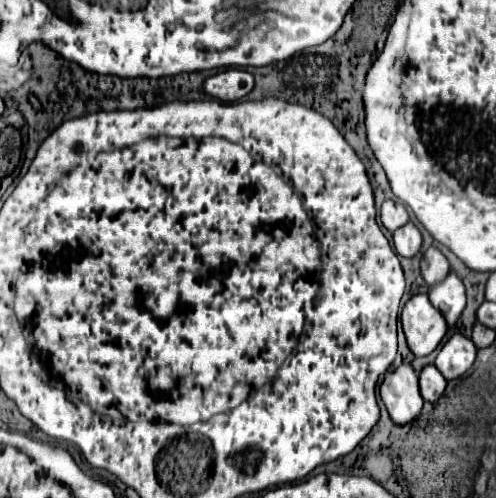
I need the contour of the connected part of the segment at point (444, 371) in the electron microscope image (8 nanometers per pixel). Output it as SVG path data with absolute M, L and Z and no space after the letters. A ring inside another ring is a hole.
M454 334L440 350L440 354L436 356L434 366L440 370L440 374L446 380L456 380L460 376L464 376L470 366L474 364L476 358L476 346L470 338L462 336L462 334Z

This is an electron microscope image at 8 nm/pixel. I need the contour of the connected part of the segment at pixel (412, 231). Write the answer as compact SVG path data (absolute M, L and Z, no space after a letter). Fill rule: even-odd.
M408 222L400 230L396 230L396 234L394 234L394 248L404 258L412 258L412 256L416 256L420 252L420 248L422 248L422 234L418 232L418 228L412 222Z

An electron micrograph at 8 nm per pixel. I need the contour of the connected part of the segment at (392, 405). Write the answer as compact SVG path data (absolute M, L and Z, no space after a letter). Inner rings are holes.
M402 364L394 372L386 374L380 386L380 398L392 418L400 426L410 424L422 410L422 396L418 390L418 374L412 366Z

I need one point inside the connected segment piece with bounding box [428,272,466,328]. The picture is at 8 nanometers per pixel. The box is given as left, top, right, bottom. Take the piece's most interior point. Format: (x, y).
(448, 297)

